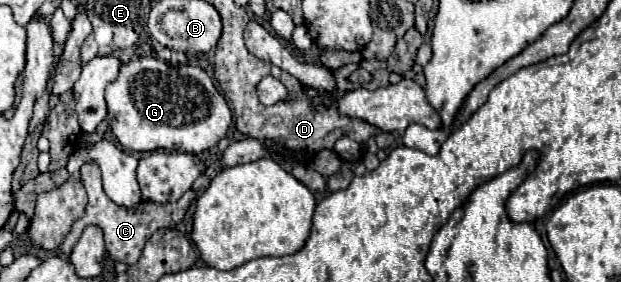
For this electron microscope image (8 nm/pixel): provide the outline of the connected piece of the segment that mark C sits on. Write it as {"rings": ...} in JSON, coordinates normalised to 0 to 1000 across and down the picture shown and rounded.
{"rings":[[[137,582],[130,596],[130,638],[137,652],[137,674],[143,688],[143,723],[140,723],[140,745],[137,745],[137,766],[130,780],[124,780],[114,809],[114,823],[108,830],[105,851],[98,865],[98,897],[105,915],[111,915],[118,872],[124,865],[124,851],[130,844],[134,816],[140,801],[156,801],[166,816],[166,844],[169,844],[169,879],[172,879],[172,901],[185,922],[185,929],[201,929],[201,936],[217,936],[227,908],[227,887],[237,858],[237,844],[256,816],[256,809],[275,809],[282,794],[288,794],[301,752],[301,738],[308,730],[308,716],[314,716],[314,695],[317,681],[314,674],[301,674],[301,688],[291,695],[291,709],[285,716],[272,716],[272,723],[256,723],[256,716],[227,716],[224,730],[214,730],[214,738],[198,738],[198,730],[188,730],[185,716],[179,716],[172,702],[172,688],[166,681],[166,660],[163,660],[163,624],[159,624],[159,596],[153,596],[153,582]]]}

